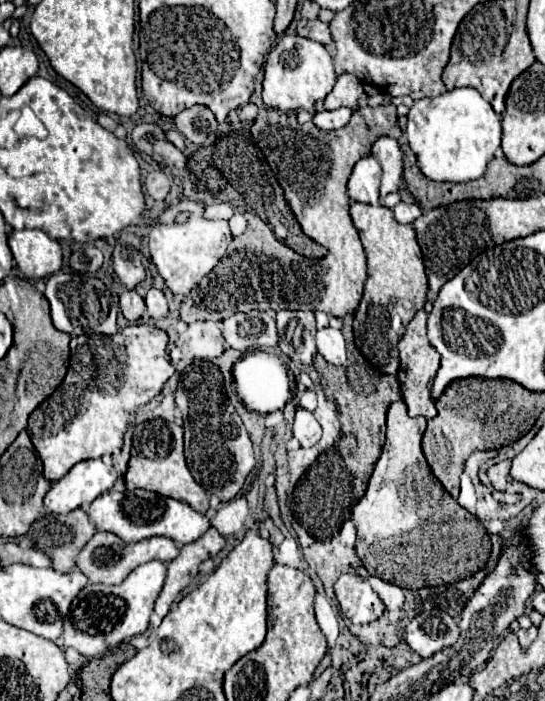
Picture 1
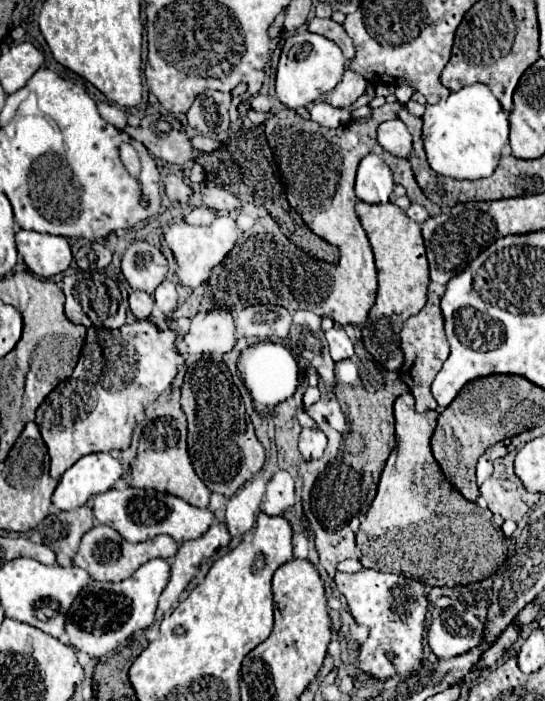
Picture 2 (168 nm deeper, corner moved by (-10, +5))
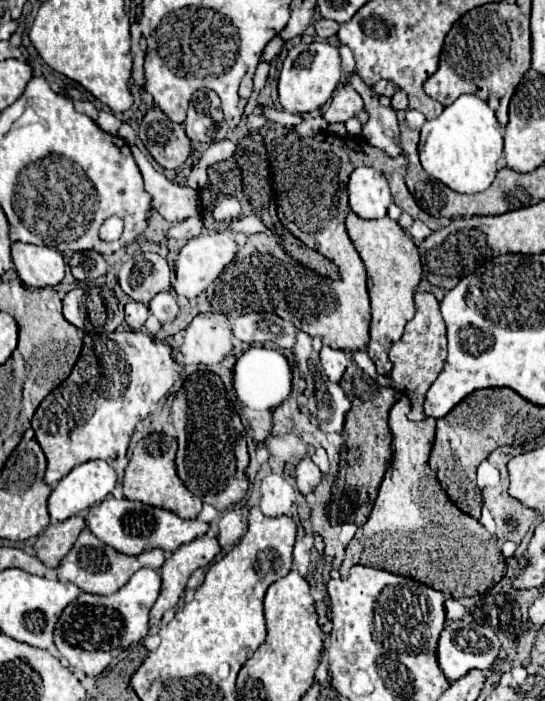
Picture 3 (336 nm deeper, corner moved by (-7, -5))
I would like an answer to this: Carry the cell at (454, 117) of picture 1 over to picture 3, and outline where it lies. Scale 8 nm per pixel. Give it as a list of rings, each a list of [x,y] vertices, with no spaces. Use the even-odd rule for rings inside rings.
[[[461,94],[441,116],[427,120],[421,128],[419,158],[423,170],[455,192],[475,194],[491,186],[497,174],[497,160],[503,154],[503,128],[489,104],[475,94]]]

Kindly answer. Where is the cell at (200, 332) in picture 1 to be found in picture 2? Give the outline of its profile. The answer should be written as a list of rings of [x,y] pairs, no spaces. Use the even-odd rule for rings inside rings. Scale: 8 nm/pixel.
[[[210,310],[198,312],[192,318],[188,334],[177,342],[176,348],[187,366],[202,359],[204,354],[220,357],[236,344],[236,328],[230,312]]]

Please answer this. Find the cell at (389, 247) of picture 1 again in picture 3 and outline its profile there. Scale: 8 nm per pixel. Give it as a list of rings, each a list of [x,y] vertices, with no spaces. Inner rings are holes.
[[[357,214],[347,216],[347,232],[353,240],[361,260],[367,268],[369,278],[369,298],[371,298],[371,340],[367,344],[369,358],[377,366],[377,374],[385,376],[391,372],[393,364],[389,360],[389,348],[403,336],[405,324],[415,316],[415,288],[421,282],[421,262],[419,252],[411,236],[389,216],[379,220],[365,220]]]

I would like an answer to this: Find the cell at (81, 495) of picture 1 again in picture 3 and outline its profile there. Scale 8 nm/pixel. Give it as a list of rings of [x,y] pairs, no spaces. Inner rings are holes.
[[[91,460],[91,462],[85,462],[77,468],[73,468],[63,480],[57,482],[57,486],[53,488],[53,492],[49,496],[51,518],[57,522],[63,522],[65,518],[71,518],[71,516],[79,514],[81,510],[85,510],[97,502],[103,502],[113,492],[115,482],[117,482],[117,474],[105,460]]]

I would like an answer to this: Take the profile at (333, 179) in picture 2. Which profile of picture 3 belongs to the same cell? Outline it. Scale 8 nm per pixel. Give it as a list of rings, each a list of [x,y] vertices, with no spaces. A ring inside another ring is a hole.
[[[281,124],[271,126],[267,136],[265,136],[265,148],[267,148],[267,156],[271,162],[271,172],[273,172],[273,188],[277,192],[277,214],[281,216],[281,222],[285,228],[289,228],[291,234],[295,234],[303,244],[307,244],[313,250],[319,250],[323,256],[331,258],[337,268],[339,268],[339,280],[329,280],[323,278],[319,274],[315,274],[313,270],[301,266],[297,260],[287,258],[285,252],[279,250],[271,250],[271,248],[259,248],[259,244],[255,242],[245,242],[243,248],[239,248],[239,254],[235,256],[235,260],[219,274],[219,278],[213,282],[211,294],[209,294],[209,304],[211,304],[211,312],[219,312],[225,314],[229,318],[237,318],[243,314],[251,314],[251,312],[271,312],[277,314],[289,322],[293,322],[299,330],[311,334],[311,336],[319,336],[323,338],[323,344],[331,346],[331,348],[341,348],[345,352],[351,350],[363,350],[369,342],[369,322],[371,322],[371,306],[369,306],[369,294],[367,294],[367,272],[365,272],[365,264],[359,256],[359,252],[355,250],[347,228],[345,228],[345,218],[351,212],[349,202],[347,202],[347,180],[349,174],[357,168],[357,166],[381,166],[381,172],[385,174],[387,182],[391,184],[391,194],[393,194],[393,202],[403,208],[405,212],[411,214],[411,218],[415,220],[423,220],[431,230],[439,230],[443,224],[439,218],[429,216],[427,212],[423,212],[411,192],[405,186],[405,158],[389,158],[385,156],[381,150],[377,148],[369,148],[369,144],[365,142],[365,150],[357,150],[357,148],[349,148],[345,138],[337,138],[329,132],[325,134],[315,134],[311,138],[303,138],[299,136],[293,128],[283,128]]]

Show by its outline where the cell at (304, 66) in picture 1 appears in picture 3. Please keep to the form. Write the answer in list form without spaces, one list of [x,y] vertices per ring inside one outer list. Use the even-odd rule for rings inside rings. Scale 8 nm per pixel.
[[[311,42],[311,44],[297,44],[287,52],[279,74],[279,102],[283,110],[291,114],[307,114],[321,108],[333,94],[341,80],[341,60],[335,46],[325,42]]]

